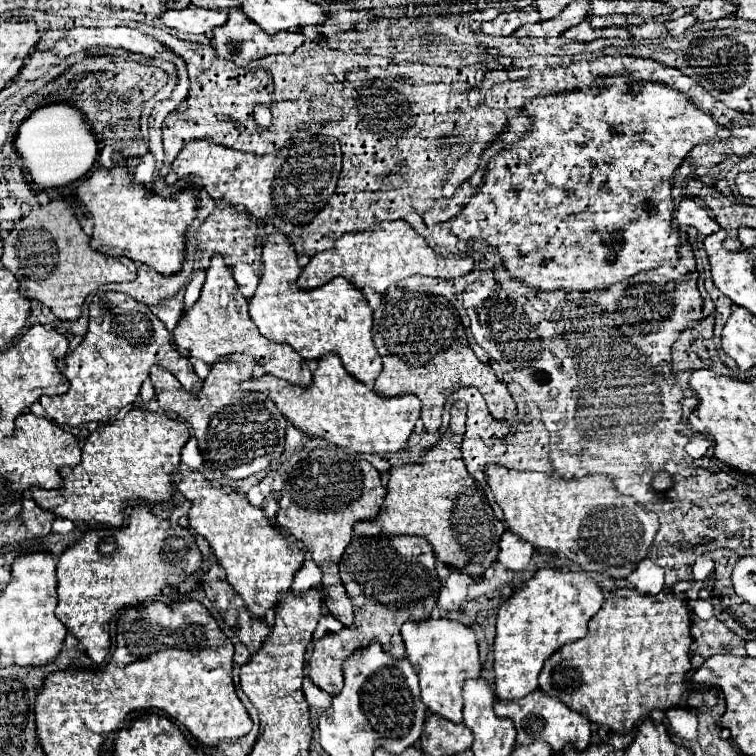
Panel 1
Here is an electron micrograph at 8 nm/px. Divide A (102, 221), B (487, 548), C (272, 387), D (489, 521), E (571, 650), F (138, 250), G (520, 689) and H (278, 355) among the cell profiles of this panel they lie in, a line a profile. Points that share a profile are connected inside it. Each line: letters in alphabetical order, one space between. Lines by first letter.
A F
B D
C
E
G
H

